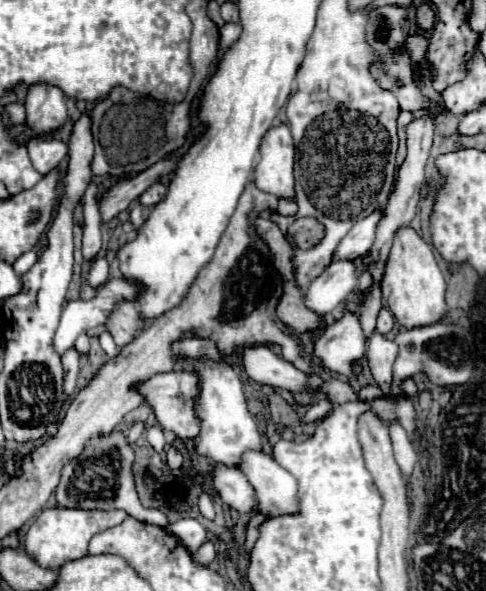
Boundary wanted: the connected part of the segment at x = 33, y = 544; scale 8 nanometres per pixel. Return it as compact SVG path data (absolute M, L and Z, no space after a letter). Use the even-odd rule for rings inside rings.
M65 507L43 509L25 535L27 537L25 549L27 549L29 557L33 557L41 567L59 569L65 561L85 557L89 539L103 529L119 525L125 517L127 517L127 513L121 509L111 509L111 511L101 511L101 509L87 511L87 509L65 509Z

